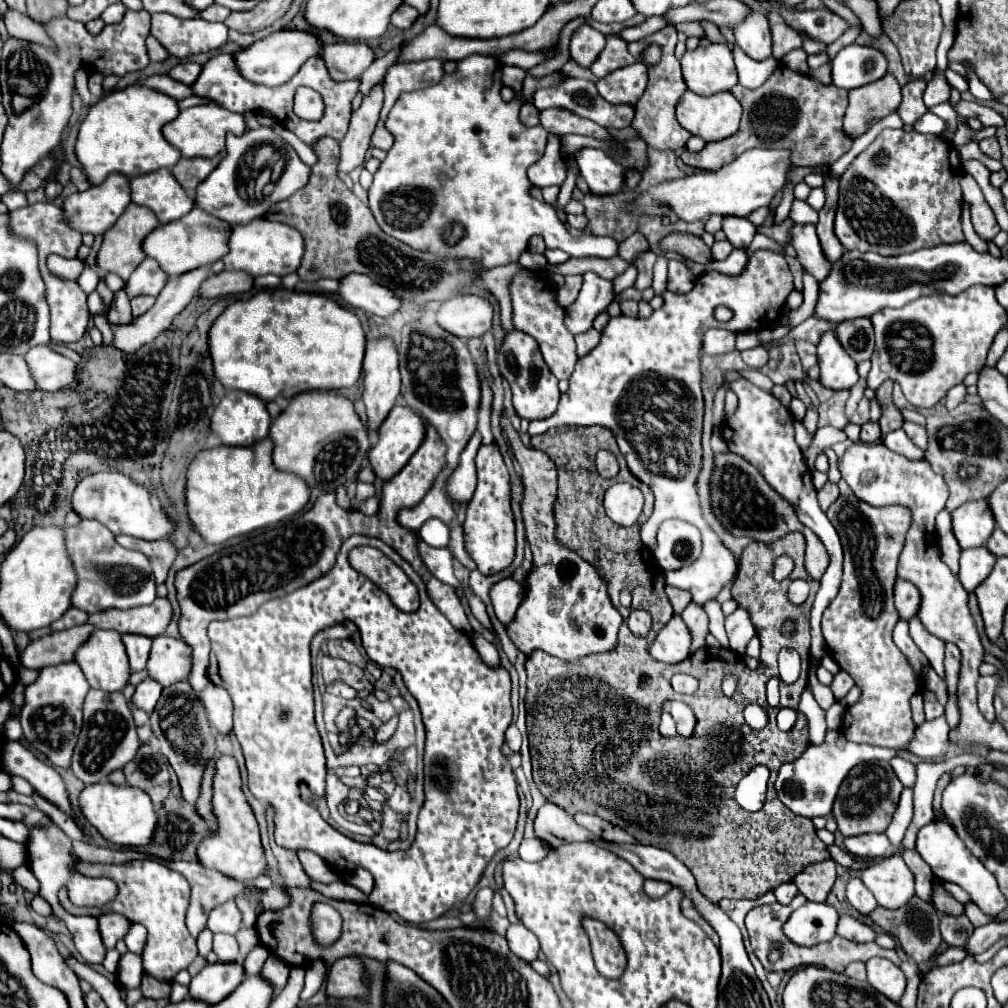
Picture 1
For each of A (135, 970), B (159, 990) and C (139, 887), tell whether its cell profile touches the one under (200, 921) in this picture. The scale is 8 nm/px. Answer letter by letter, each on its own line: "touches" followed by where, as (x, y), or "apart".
A: apart
B: apart
C: touches (186, 911)

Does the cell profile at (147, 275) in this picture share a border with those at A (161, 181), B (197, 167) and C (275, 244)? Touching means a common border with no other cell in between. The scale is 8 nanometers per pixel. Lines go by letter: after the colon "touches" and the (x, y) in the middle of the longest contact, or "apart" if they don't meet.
A: apart
B: apart
C: apart

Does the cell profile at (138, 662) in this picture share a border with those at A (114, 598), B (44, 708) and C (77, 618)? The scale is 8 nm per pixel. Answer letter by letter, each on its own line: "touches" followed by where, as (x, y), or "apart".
A: apart
B: apart
C: apart

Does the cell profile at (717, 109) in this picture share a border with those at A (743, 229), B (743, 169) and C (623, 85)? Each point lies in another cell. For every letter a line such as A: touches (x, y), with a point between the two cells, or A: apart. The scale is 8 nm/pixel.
A: apart
B: apart
C: apart

